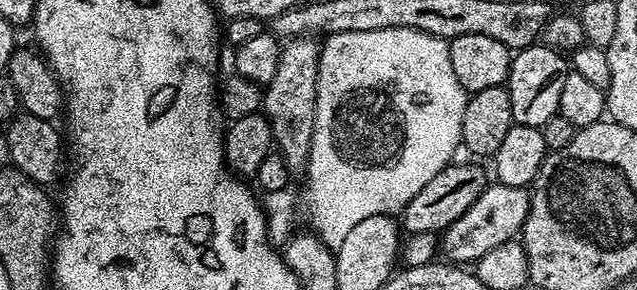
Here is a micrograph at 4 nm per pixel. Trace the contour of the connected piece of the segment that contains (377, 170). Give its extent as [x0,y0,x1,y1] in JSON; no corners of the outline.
[304,28,468,250]

